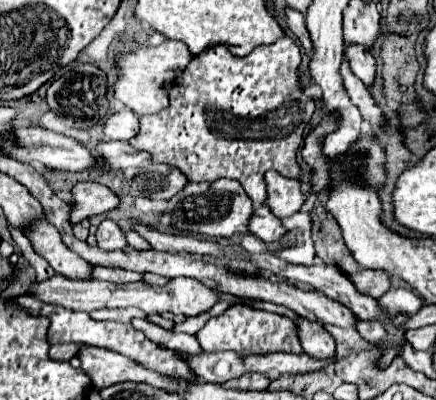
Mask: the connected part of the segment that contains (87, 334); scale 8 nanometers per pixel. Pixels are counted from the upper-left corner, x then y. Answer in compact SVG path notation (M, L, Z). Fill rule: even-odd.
M34 294L18 296L16 302L20 306L24 306L26 310L30 310L30 314L50 318L50 328L48 328L50 344L80 342L80 344L90 344L90 346L98 346L98 348L108 348L108 350L114 350L114 352L124 354L128 358L134 358L136 362L142 362L142 366L150 366L150 370L158 370L160 374L174 374L174 378L194 378L190 368L186 366L186 362L182 358L178 358L174 350L168 350L168 348L162 348L162 346L154 344L152 340L148 340L144 336L144 332L132 328L132 324L96 322L86 312L74 312L74 310L68 310L68 308L62 308L62 306L56 306L56 304L46 304L42 300L38 300Z

